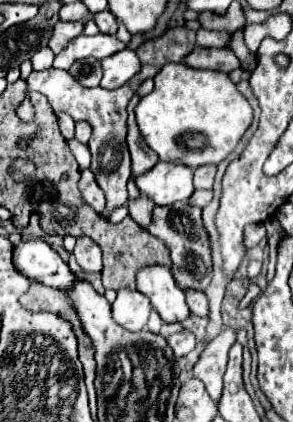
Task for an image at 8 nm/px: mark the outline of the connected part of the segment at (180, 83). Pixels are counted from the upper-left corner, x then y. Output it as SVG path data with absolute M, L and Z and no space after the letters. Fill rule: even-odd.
M169 62L161 68L161 72L155 76L155 90L145 98L141 98L139 106L135 108L135 114L137 114L137 124L143 138L159 154L159 160L185 164L189 168L223 162L235 150L241 136L253 122L251 104L237 90L237 86L229 80L225 72L195 70L183 62L179 64Z

